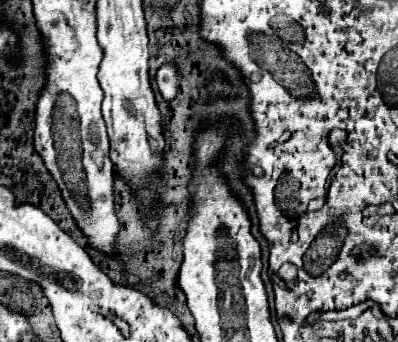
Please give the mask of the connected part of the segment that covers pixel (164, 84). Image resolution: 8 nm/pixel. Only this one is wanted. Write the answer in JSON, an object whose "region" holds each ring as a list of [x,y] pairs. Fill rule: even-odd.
{"region":[[[167,62],[157,70],[157,84],[159,84],[159,90],[161,90],[163,98],[171,100],[171,96],[177,94],[177,90],[179,90],[179,72],[177,72],[175,62]]]}

